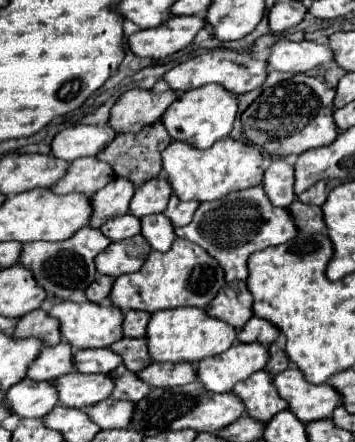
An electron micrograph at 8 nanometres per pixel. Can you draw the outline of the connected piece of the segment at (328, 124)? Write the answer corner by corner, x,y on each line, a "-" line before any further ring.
295,74
273,88
265,88
261,96
241,114
243,134
253,146
259,146
279,158
329,146
339,134
333,122
333,98
335,90
325,82
307,74

